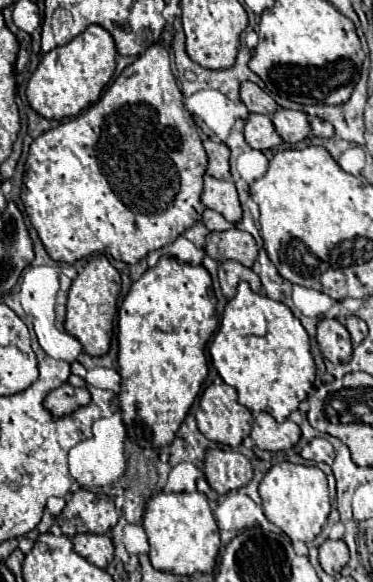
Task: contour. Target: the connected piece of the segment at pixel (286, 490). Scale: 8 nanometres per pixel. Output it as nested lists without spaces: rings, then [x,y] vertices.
[[[288,461],[274,465],[260,483],[260,497],[268,521],[280,527],[292,541],[312,541],[330,513],[326,475],[314,465],[294,465]]]

